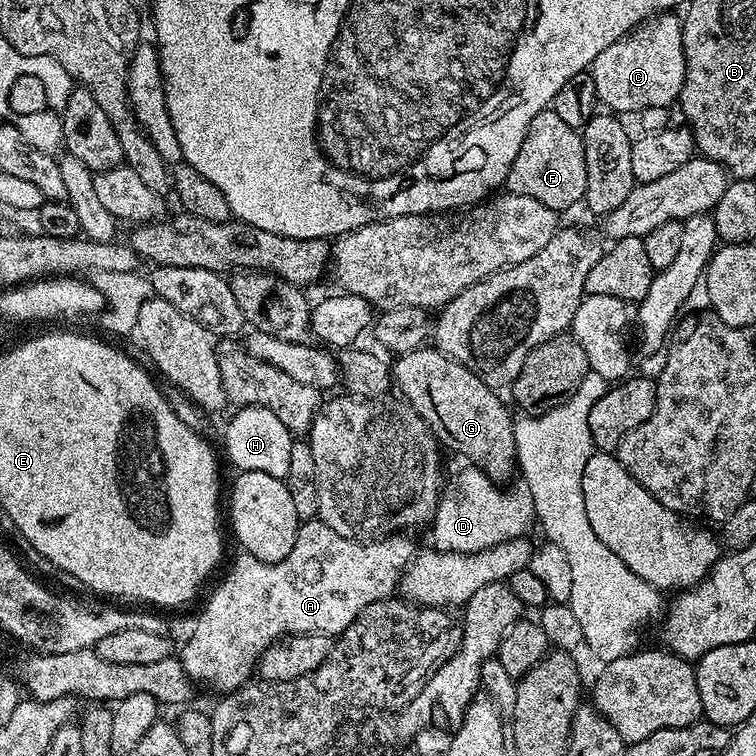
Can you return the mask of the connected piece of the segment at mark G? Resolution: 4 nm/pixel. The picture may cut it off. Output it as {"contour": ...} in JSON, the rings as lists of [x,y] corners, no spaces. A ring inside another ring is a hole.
{"contour":[[[435,346],[416,348],[412,352],[396,356],[391,370],[395,387],[397,389],[400,387],[399,395],[427,422],[429,428],[432,429],[433,436],[445,449],[448,447],[450,451],[465,456],[471,467],[479,468],[495,482],[510,479],[512,472],[514,476],[518,468],[516,443],[512,429],[514,416],[508,413],[509,405],[507,403],[504,405],[496,397],[499,395],[493,389],[488,388],[486,382],[482,382],[482,378],[478,378],[473,372],[466,370],[466,366],[451,360],[447,354]]]}

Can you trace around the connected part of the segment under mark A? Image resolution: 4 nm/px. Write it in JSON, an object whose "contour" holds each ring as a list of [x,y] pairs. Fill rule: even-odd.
{"contour":[[[317,518],[301,523],[294,550],[290,550],[282,562],[267,564],[241,551],[236,565],[225,574],[224,581],[205,602],[184,649],[181,652],[179,649],[178,658],[186,674],[197,685],[205,684],[216,694],[227,694],[253,679],[260,655],[281,636],[292,636],[295,632],[322,632],[333,638],[339,636],[367,604],[389,599],[397,591],[400,577],[412,563],[414,555],[411,542],[404,536],[407,535],[388,534],[367,542],[360,538],[348,540],[342,534],[334,534],[330,526]]]}

